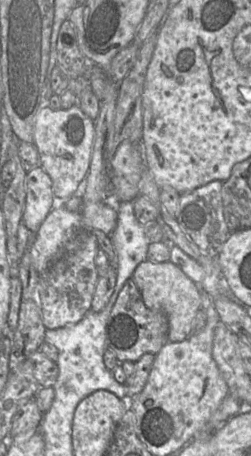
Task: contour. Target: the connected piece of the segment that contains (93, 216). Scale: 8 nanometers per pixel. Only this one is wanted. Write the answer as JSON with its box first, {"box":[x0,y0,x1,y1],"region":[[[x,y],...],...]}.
{"box":[65,177,117,240],"region":[[[86,177],[80,183],[77,192],[69,198],[65,207],[70,211],[81,214],[81,225],[85,232],[91,232],[97,240],[102,240],[114,231],[117,225],[117,211],[103,202],[83,202],[82,194],[85,189]]]}

